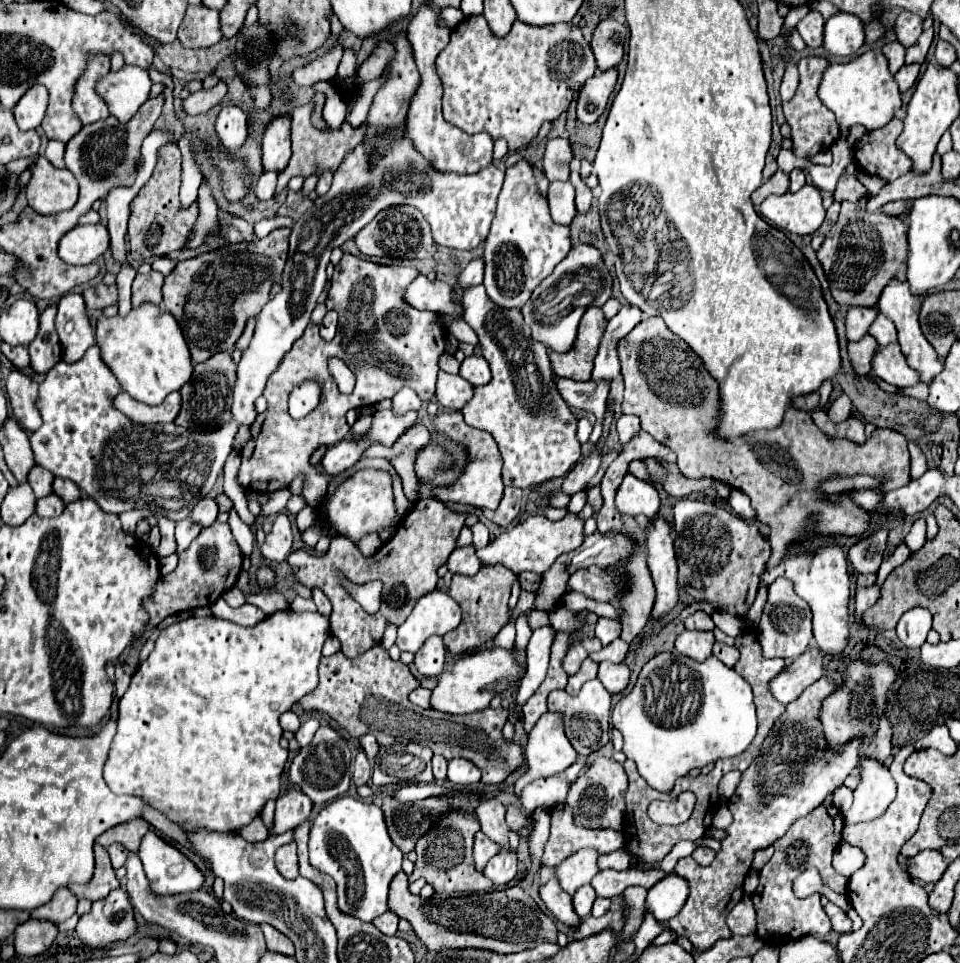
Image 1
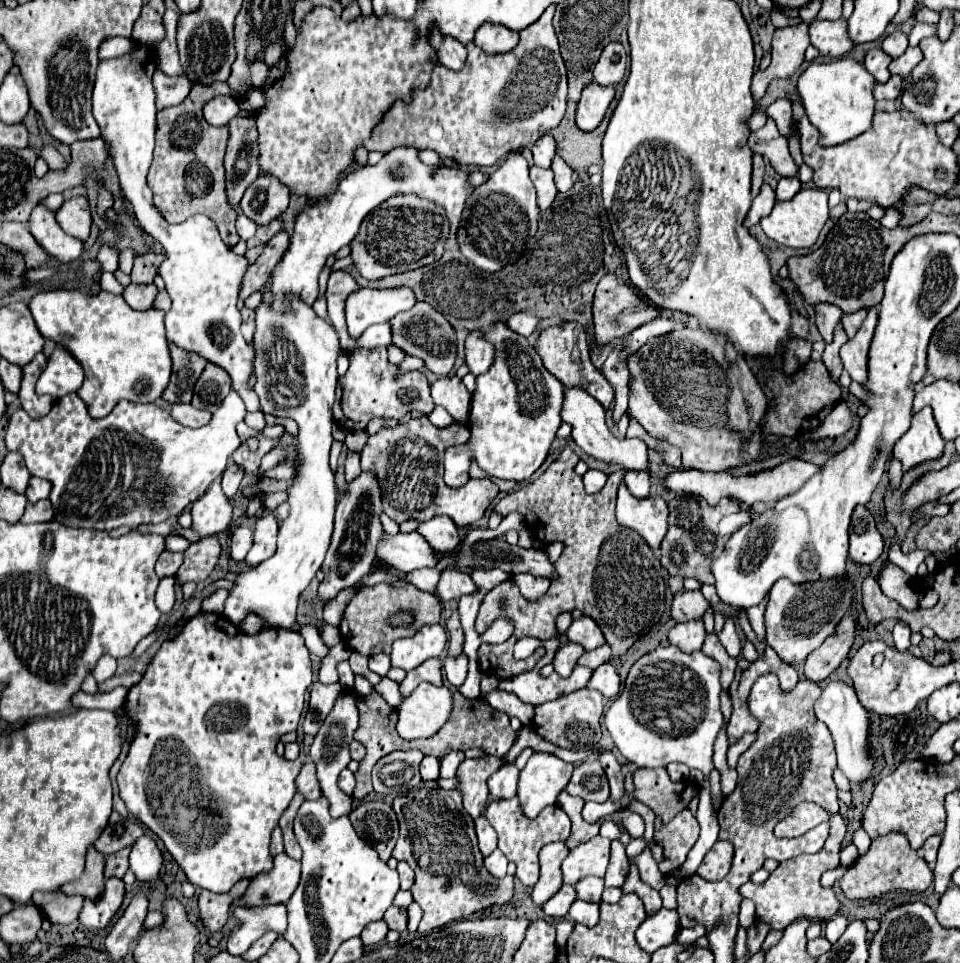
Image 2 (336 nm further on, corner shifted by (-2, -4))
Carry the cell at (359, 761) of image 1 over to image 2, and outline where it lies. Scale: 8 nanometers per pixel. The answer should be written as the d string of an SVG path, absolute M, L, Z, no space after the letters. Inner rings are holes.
M349 769L341 771L341 775L339 775L339 787L341 787L347 795L353 793L353 789L355 789L355 775L353 775Z

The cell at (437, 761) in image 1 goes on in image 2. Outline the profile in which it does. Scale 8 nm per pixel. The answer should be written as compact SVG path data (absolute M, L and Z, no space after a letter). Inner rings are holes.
M425 757L421 761L421 777L423 777L423 781L439 779L439 767L441 767L441 763L439 763L437 757Z

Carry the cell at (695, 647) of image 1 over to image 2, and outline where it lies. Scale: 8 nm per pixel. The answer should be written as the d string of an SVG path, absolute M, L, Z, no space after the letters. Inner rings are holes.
M689 621L689 623L677 623L669 631L669 643L679 647L683 653L693 653L699 651L703 641L705 641L705 627L703 621Z

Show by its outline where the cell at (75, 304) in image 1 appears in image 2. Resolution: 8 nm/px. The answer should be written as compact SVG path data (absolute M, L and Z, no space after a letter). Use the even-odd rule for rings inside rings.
M57 345L53 355L49 357L47 369L41 373L37 381L37 393L47 393L53 399L61 399L67 393L73 393L83 383L83 367L79 361L65 351L65 347Z

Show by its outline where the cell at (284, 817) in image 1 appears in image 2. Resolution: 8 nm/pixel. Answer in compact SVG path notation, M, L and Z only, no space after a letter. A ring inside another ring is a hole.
M305 763L299 777L295 779L297 785L297 793L301 793L305 797L305 801L313 801L321 797L321 787L317 783L315 771L313 771L313 763Z

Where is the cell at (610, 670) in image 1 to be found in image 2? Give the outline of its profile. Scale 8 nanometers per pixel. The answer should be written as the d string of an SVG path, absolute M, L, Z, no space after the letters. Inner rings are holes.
M605 663L593 671L593 677L589 679L587 687L601 691L607 699L613 699L619 695L619 687L621 687L619 673L615 671L615 667L611 663Z

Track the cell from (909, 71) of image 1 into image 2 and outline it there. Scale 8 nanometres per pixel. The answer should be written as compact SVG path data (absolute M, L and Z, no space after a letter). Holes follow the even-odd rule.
M891 75L891 79L887 83L877 83L875 85L875 99L897 99L901 95L901 87L903 87L903 79L899 75Z

